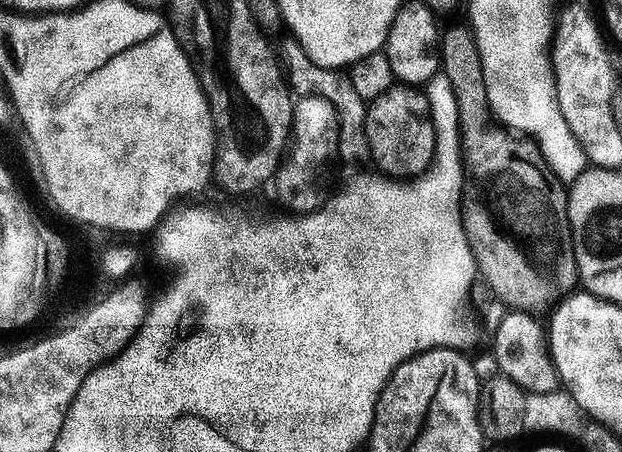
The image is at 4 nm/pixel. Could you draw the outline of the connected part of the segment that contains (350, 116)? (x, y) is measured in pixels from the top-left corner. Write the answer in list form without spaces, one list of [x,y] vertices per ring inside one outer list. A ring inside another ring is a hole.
[[[287,40],[280,46],[280,58],[284,63],[284,74],[289,85],[295,91],[306,94],[318,94],[324,100],[332,104],[338,113],[338,156],[343,163],[346,162],[366,162],[370,156],[368,148],[368,136],[366,135],[366,107],[368,105],[356,88],[352,88],[349,77],[341,69],[329,70],[323,66],[317,66],[313,60],[306,55],[300,43]],[[298,89],[298,90],[297,90]]]

